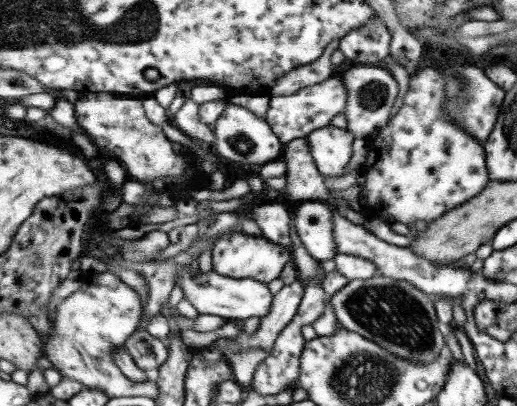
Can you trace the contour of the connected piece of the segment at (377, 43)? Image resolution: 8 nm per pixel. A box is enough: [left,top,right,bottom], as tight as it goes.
[340,17,392,65]

